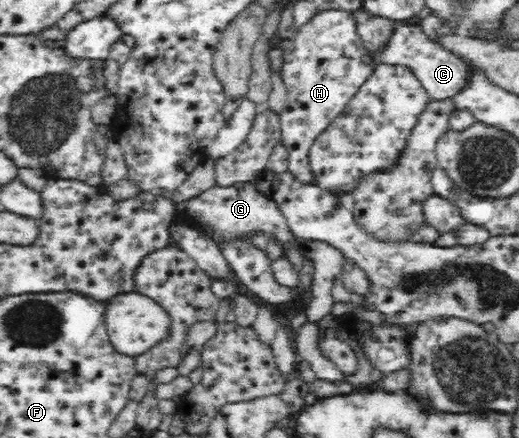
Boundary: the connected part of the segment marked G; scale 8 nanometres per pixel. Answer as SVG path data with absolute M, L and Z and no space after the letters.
M238 182L230 187L215 184L201 194L191 197L188 201L176 203L176 209L193 218L206 232L210 232L212 236L216 236L222 242L250 240L253 234L263 232L269 240L279 242L284 254L287 254L297 244L301 246L303 242L302 238L291 232L277 205L266 196L262 196L252 184L247 182Z

